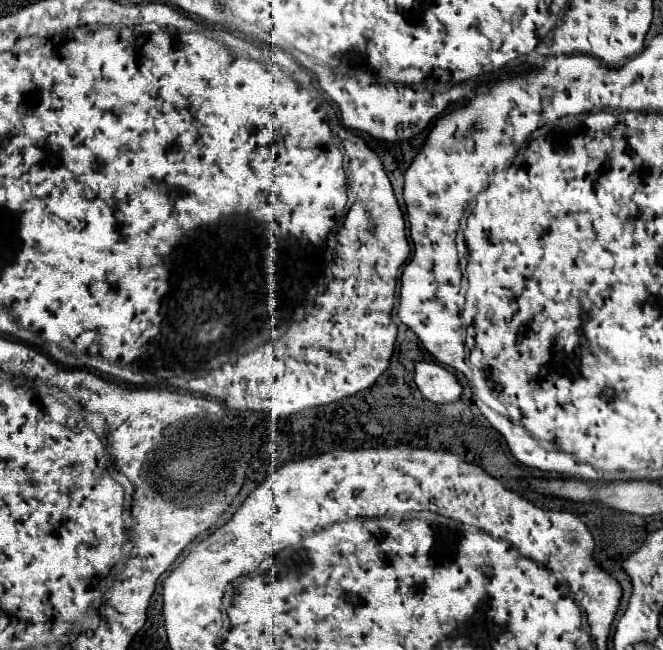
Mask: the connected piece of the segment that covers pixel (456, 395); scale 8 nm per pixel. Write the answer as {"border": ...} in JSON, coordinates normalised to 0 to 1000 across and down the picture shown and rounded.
{"border":[[[635,555],[626,562],[626,589],[638,611],[653,620],[683,620],[698,608],[698,592],[689,577],[656,555]]]}

